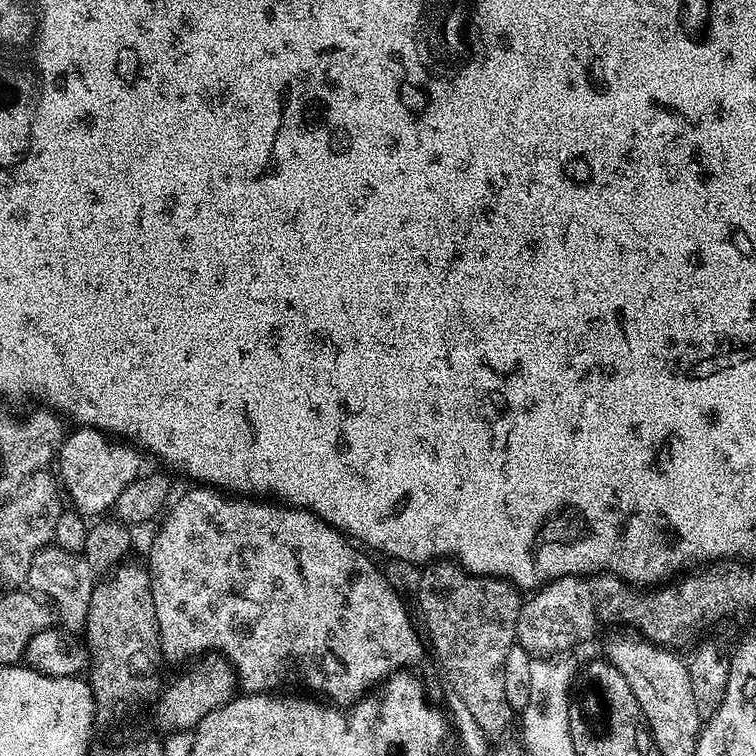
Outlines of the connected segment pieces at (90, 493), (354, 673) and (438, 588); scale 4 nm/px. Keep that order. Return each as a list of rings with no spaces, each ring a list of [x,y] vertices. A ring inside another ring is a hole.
[[[82,426],[74,431],[65,437],[57,449],[57,473],[67,499],[69,496],[73,503],[73,509],[86,518],[96,518],[107,513],[104,511],[115,505],[122,490],[139,476],[140,454],[131,443],[94,428]]]
[[[192,486],[189,492],[178,496],[163,513],[159,521],[160,529],[157,530],[156,537],[148,548],[148,560],[146,559],[148,577],[152,579],[154,614],[160,631],[160,651],[165,661],[184,659],[187,661],[197,654],[219,654],[232,665],[239,687],[245,693],[272,694],[283,689],[280,688],[283,684],[301,680],[309,688],[307,689],[309,693],[327,698],[333,705],[348,706],[359,701],[367,688],[374,687],[376,683],[377,687],[394,672],[411,669],[413,667],[411,664],[416,664],[423,658],[426,644],[418,628],[416,633],[416,628],[412,625],[412,616],[408,613],[403,598],[376,569],[371,560],[373,557],[357,547],[339,528],[332,528],[326,521],[318,519],[314,513],[307,512],[305,508],[293,508],[283,502],[265,502],[260,498],[241,498],[236,494],[225,494],[211,486]]]
[[[439,559],[421,572],[416,604],[424,619],[427,643],[436,651],[436,660],[452,687],[451,695],[466,702],[466,710],[474,714],[474,722],[487,736],[503,737],[514,724],[512,707],[506,702],[505,671],[506,654],[517,643],[521,589],[499,576],[471,576],[451,560]]]

